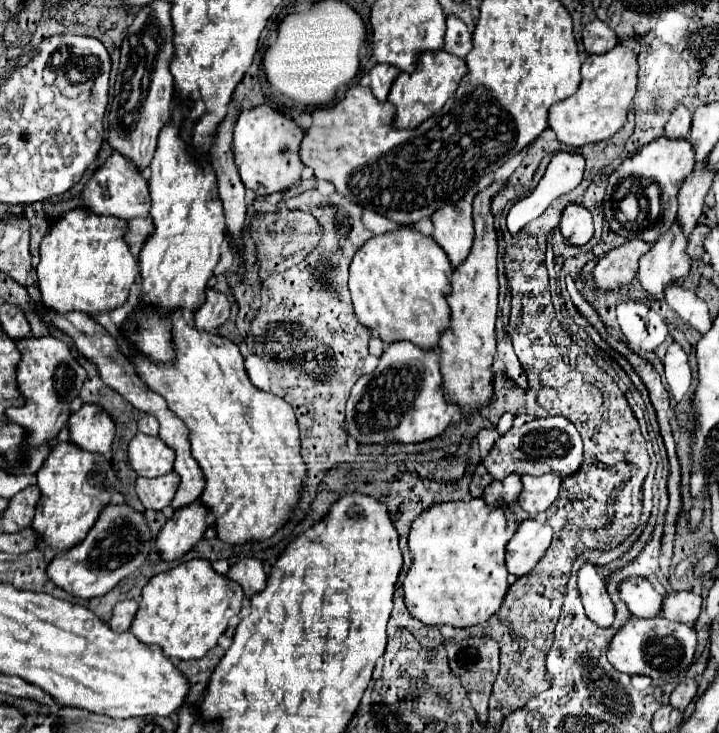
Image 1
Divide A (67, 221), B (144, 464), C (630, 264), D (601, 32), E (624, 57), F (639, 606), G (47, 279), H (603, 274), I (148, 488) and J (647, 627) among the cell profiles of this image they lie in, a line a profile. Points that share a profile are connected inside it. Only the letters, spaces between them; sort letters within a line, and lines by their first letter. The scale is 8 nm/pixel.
A G
B
C H
D
E
F
I
J

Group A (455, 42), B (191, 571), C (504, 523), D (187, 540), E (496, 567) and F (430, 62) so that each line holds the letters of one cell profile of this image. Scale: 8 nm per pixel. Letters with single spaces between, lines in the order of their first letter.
A
B
C E
D
F

